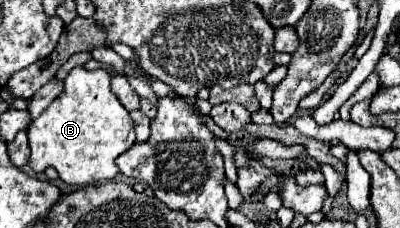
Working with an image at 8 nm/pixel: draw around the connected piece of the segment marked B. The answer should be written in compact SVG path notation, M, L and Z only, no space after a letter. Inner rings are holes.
M84 66L72 68L70 74L64 80L64 90L58 98L52 100L52 104L28 126L28 144L30 144L30 162L28 166L36 172L46 170L48 166L54 166L58 170L58 176L72 186L88 186L96 182L106 182L118 176L118 166L114 164L116 156L122 154L122 150L130 148L136 140L134 136L134 124L128 114L128 110L118 102L110 88L112 76L106 70L86 70Z

